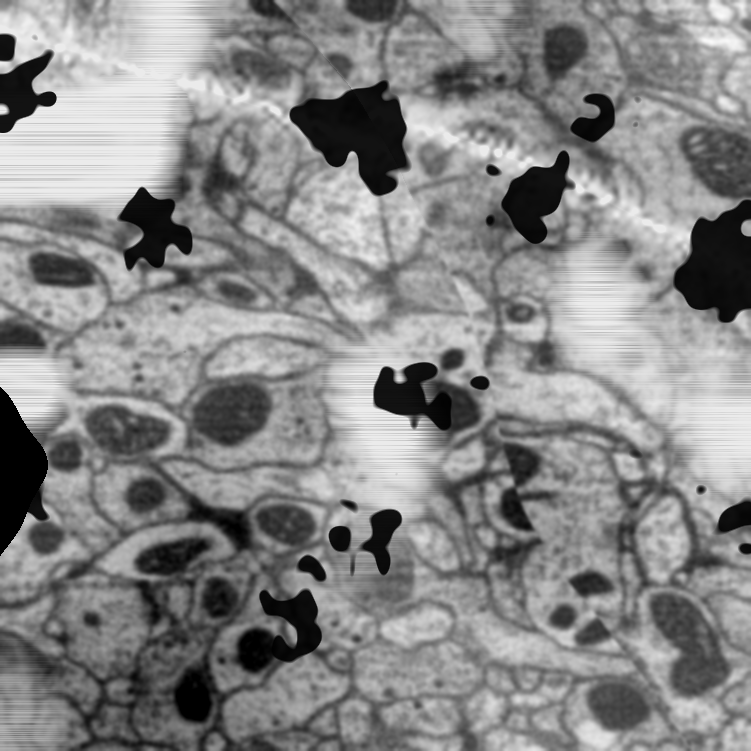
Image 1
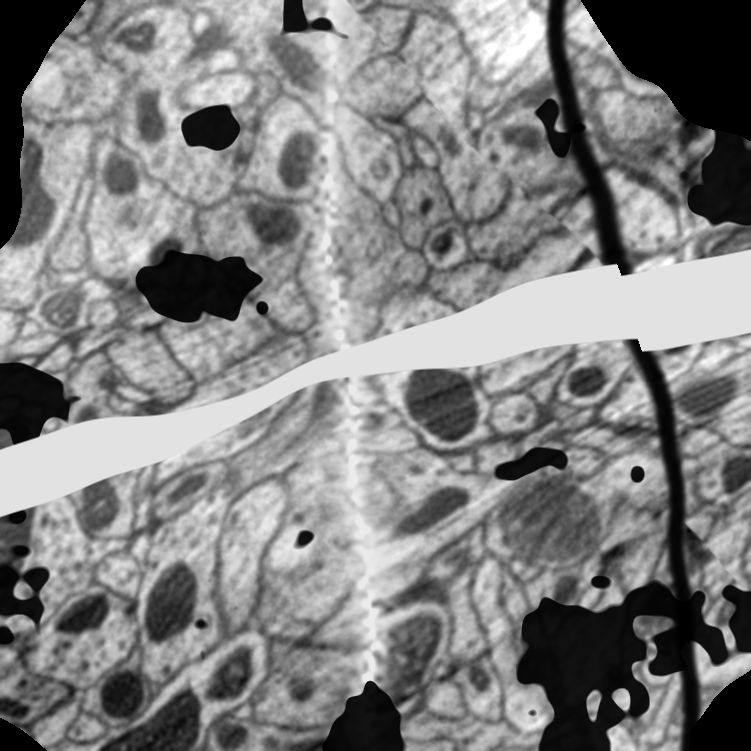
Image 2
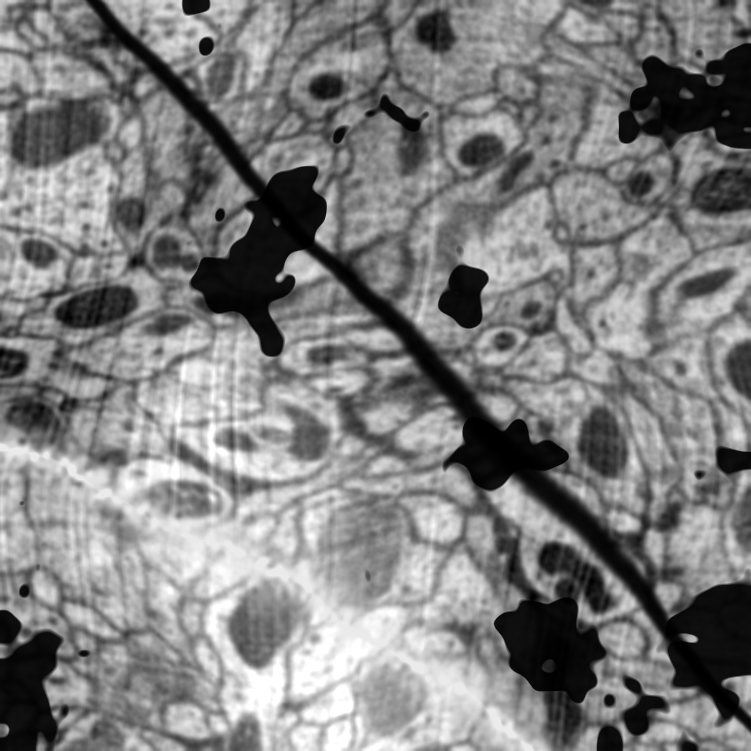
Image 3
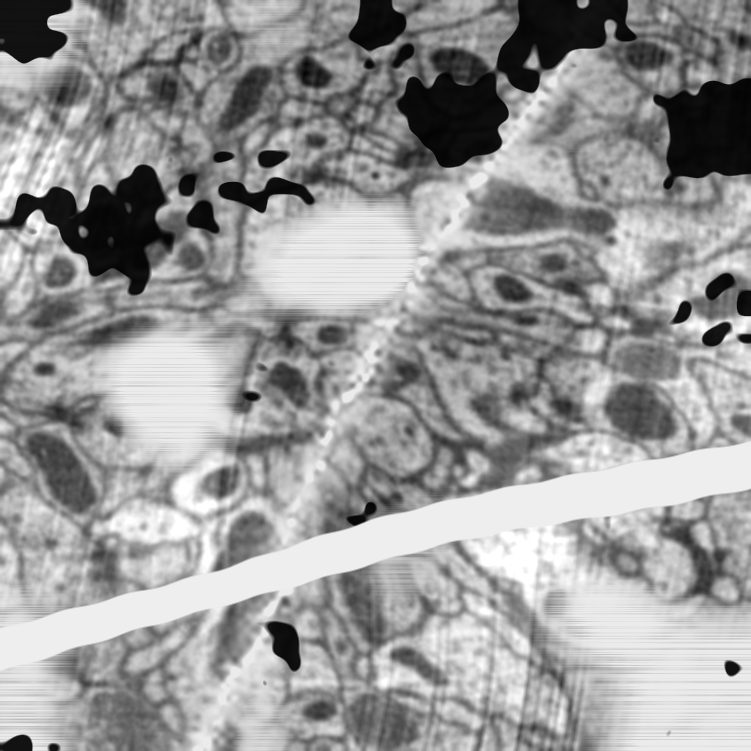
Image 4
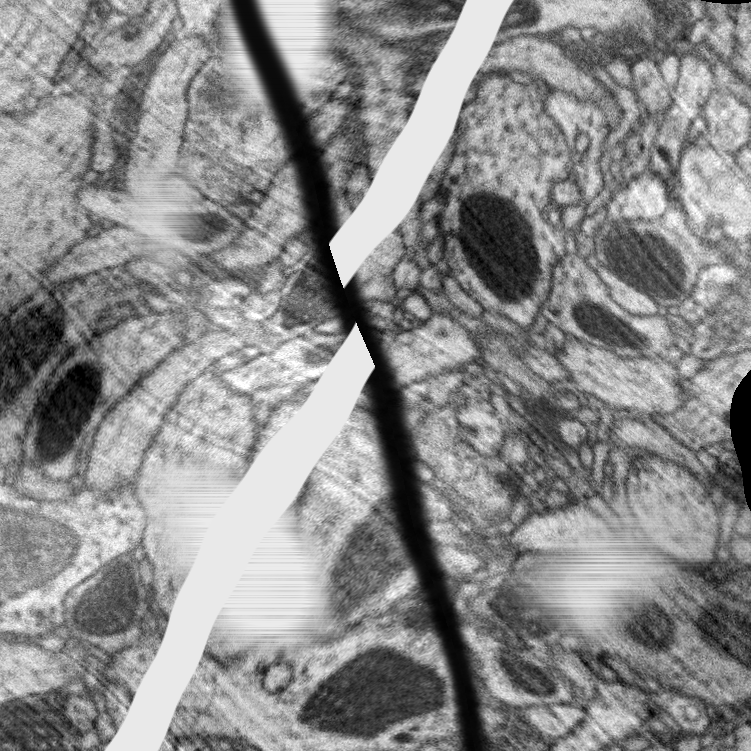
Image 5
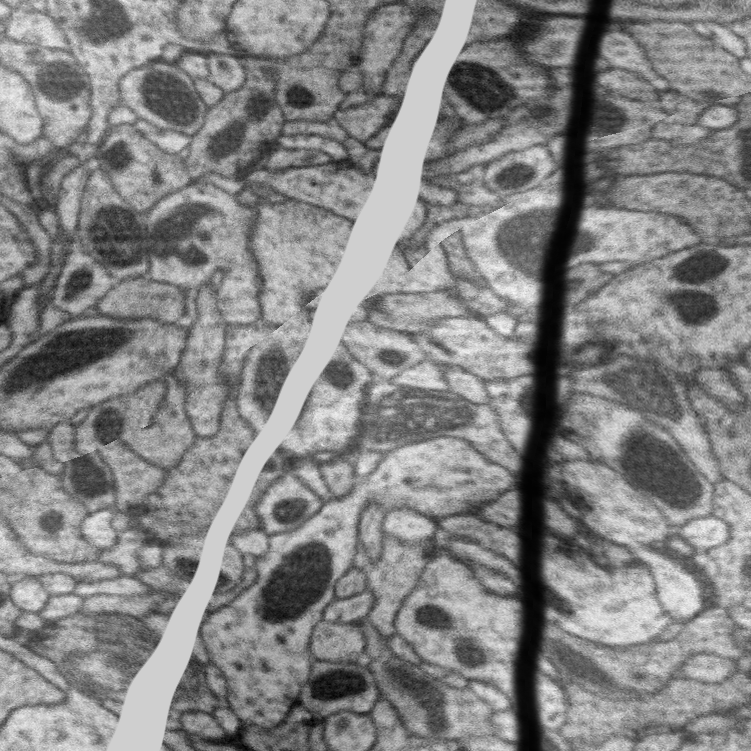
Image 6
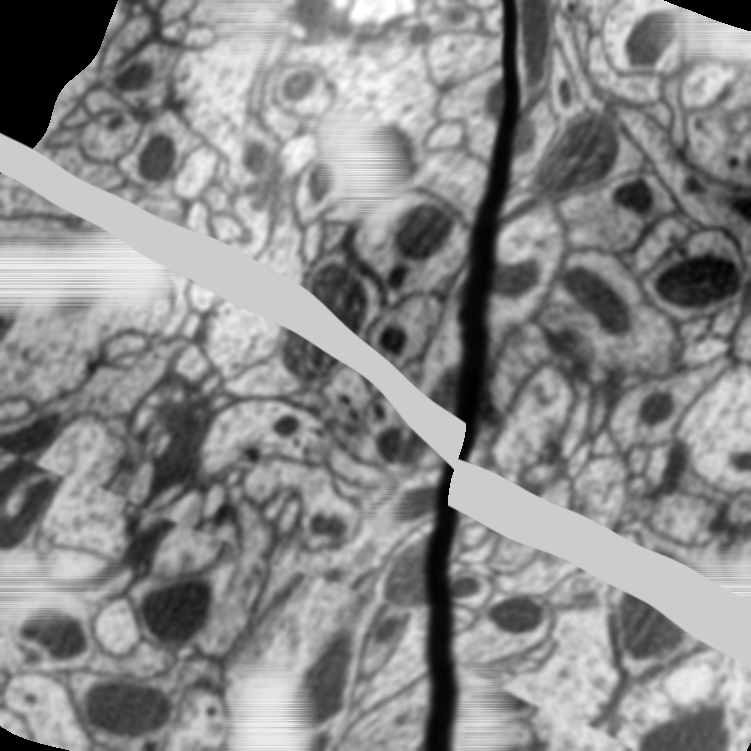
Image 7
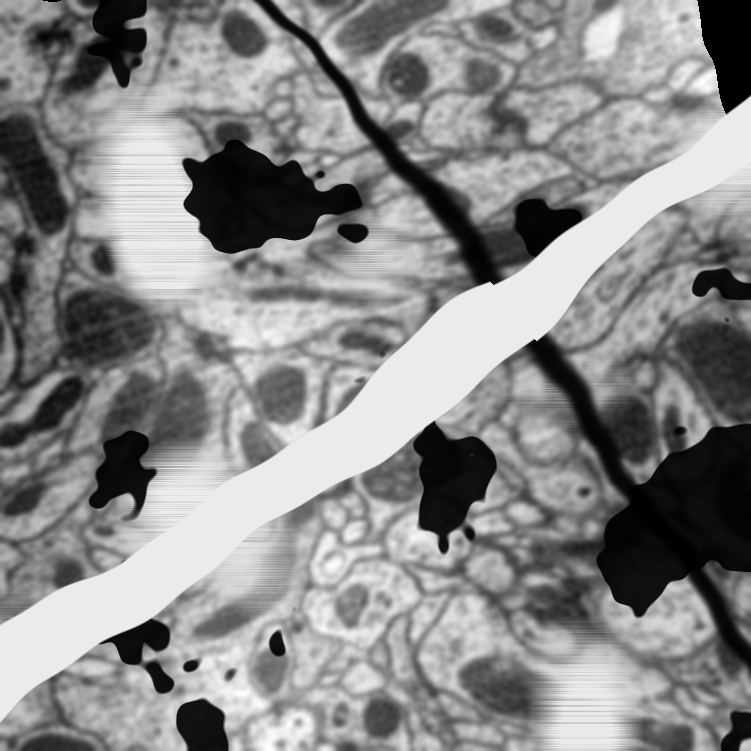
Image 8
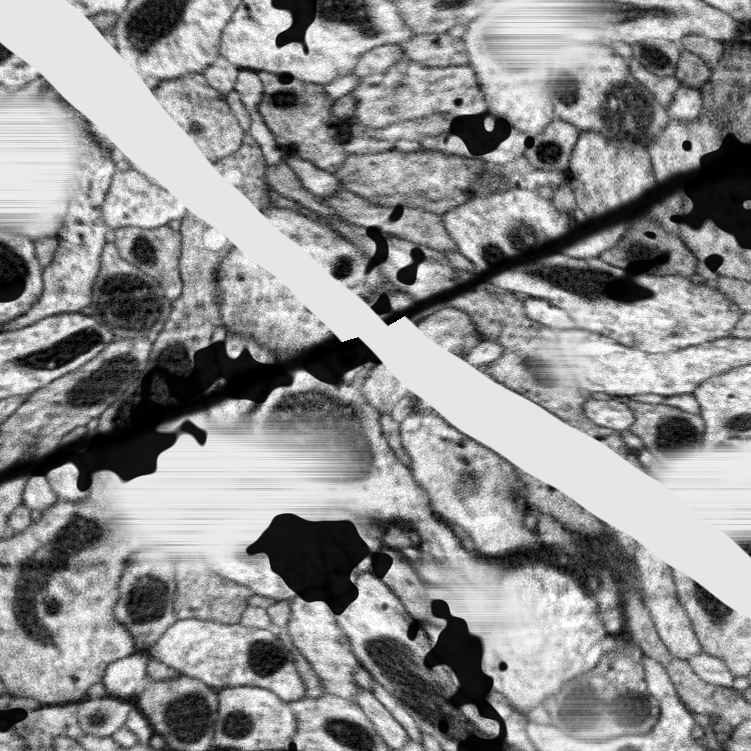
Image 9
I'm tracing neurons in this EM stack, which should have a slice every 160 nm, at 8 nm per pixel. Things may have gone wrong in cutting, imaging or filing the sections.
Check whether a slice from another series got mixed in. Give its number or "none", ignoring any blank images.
5

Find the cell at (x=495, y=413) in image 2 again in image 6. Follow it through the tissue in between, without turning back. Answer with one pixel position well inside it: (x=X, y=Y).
(x=260, y=647)

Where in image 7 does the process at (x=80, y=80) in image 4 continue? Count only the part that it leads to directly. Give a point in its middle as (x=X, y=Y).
(x=720, y=154)

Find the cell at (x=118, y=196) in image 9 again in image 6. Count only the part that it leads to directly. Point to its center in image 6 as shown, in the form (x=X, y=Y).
(x=171, y=141)

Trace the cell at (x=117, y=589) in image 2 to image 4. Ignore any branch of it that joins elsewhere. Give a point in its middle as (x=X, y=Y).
(x=18, y=299)

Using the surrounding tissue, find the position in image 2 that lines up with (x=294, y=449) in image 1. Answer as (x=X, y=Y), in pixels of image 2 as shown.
(x=370, y=514)

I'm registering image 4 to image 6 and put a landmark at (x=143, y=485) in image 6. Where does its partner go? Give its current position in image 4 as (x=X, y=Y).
(x=122, y=486)

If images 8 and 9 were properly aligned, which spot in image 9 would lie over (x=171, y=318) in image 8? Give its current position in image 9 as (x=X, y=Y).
(x=185, y=302)

